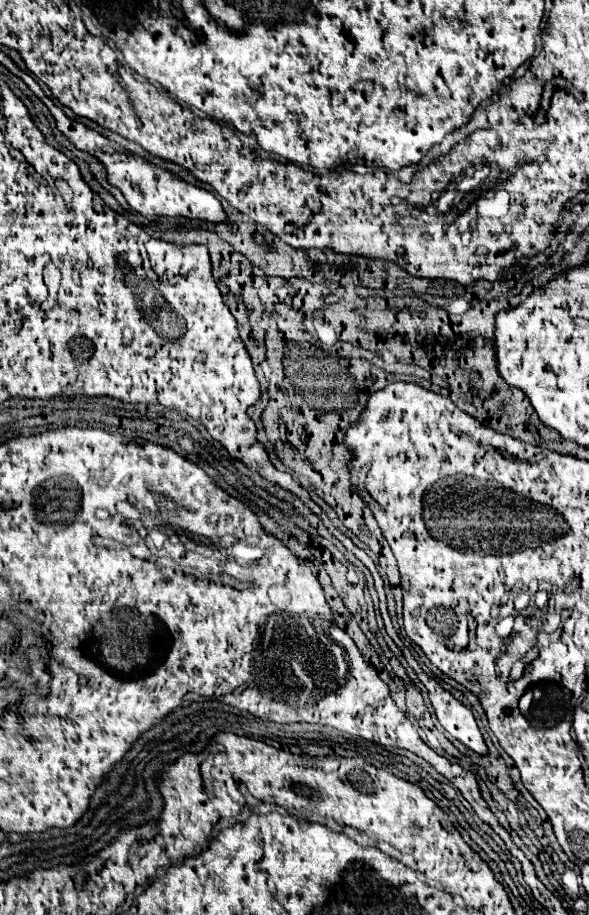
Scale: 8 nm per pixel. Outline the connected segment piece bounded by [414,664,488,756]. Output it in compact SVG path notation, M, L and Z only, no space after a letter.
M418 664L414 666L414 670L418 678L424 682L424 686L428 688L430 701L436 710L436 718L444 726L444 730L456 740L460 740L466 748L474 750L480 756L486 756L488 746L476 726L474 714L460 700L456 700L448 690L444 690L434 678L424 674L424 670Z

